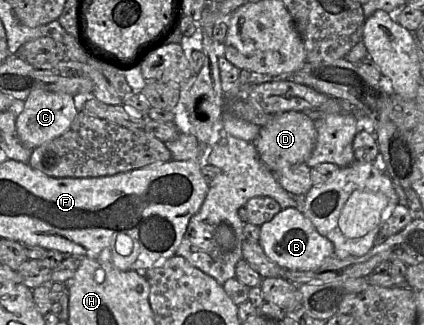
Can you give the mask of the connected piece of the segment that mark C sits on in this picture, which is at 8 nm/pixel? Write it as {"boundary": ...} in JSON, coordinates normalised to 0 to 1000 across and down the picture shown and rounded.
{"boundary":[[[83,277],[52,320],[40,415],[59,449],[80,458],[151,412],[184,348],[170,292]]]}

